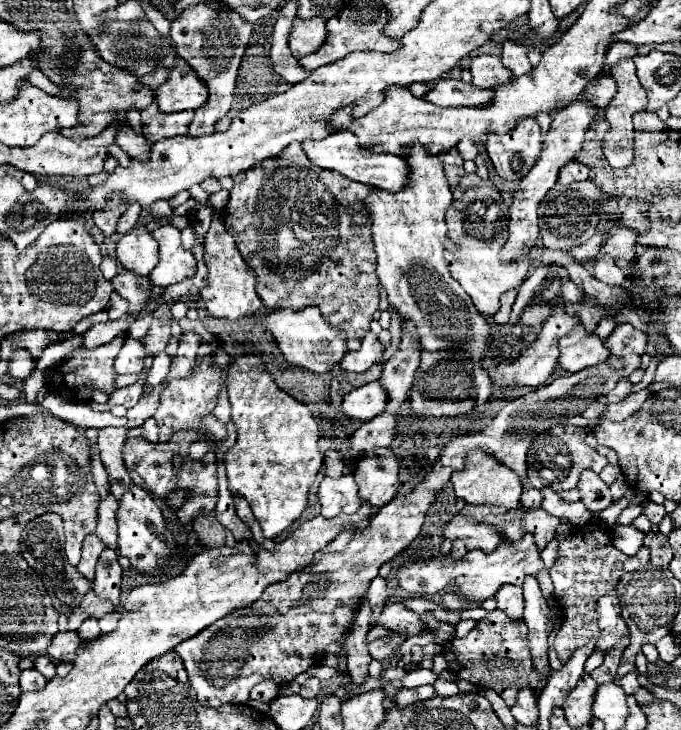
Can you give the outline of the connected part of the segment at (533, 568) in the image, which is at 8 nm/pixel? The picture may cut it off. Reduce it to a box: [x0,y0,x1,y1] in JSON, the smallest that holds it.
[398,532,544,602]

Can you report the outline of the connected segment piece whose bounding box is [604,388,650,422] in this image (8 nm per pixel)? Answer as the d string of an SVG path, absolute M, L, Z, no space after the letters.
M644 388L644 390L640 390L640 392L632 392L632 394L628 394L622 402L606 406L604 418L614 420L614 422L620 422L620 420L632 416L636 410L640 410L642 404L644 404L648 398L650 398L650 390L648 390L648 388Z

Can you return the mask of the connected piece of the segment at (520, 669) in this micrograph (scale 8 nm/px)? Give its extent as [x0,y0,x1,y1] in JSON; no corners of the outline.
[442,608,534,708]

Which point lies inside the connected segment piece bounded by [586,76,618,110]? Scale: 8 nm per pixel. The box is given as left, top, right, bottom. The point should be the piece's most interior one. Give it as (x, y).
(605, 89)

